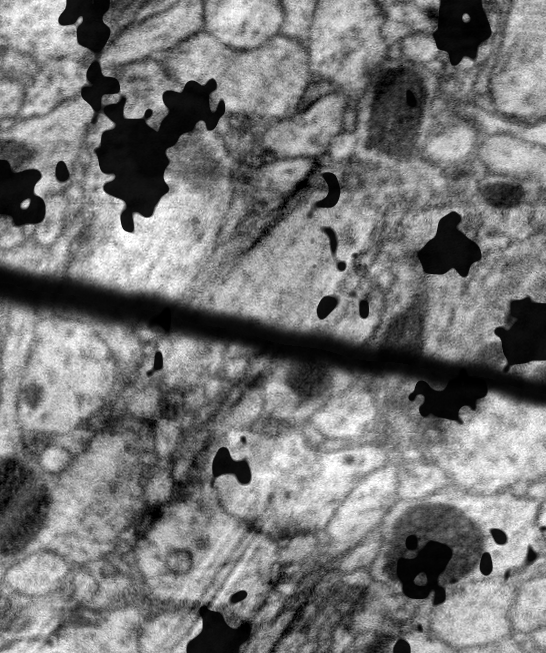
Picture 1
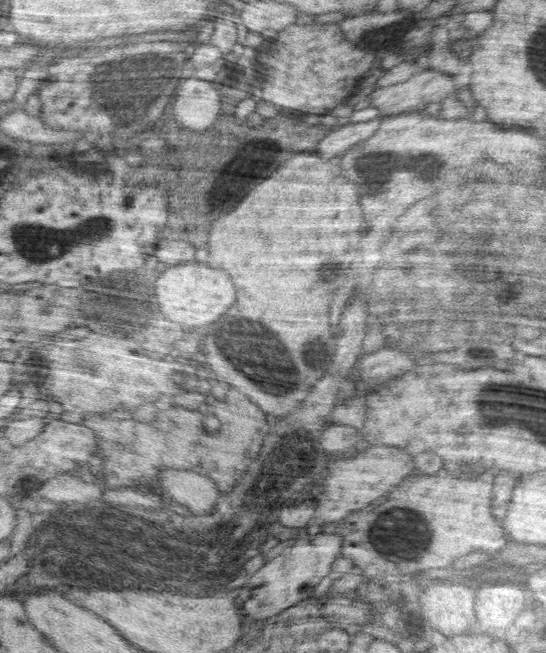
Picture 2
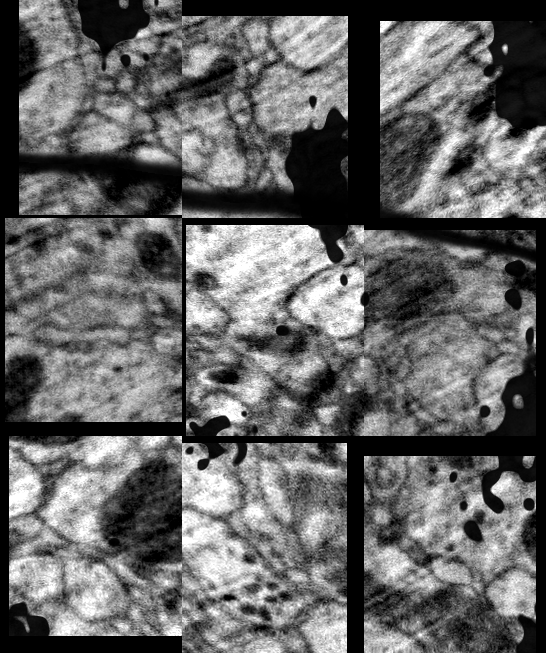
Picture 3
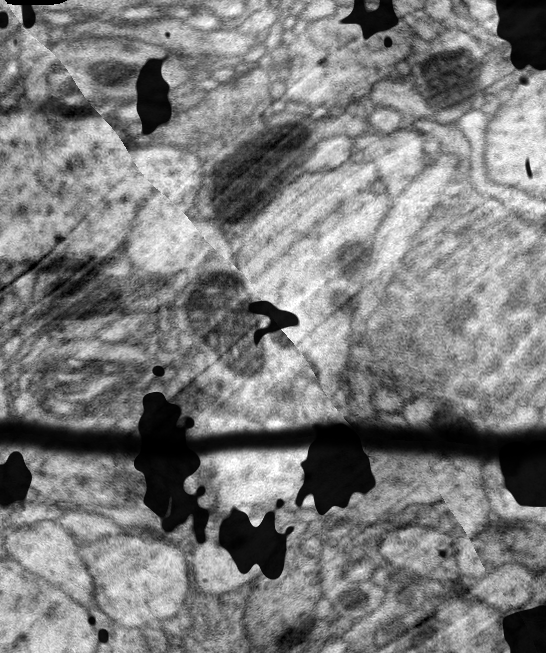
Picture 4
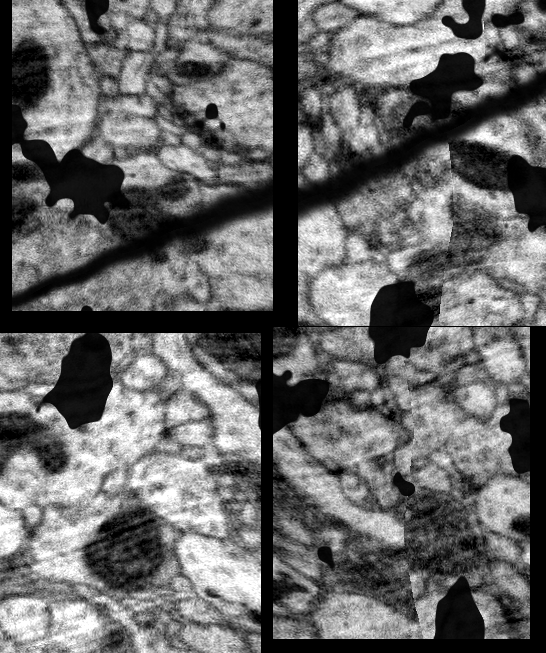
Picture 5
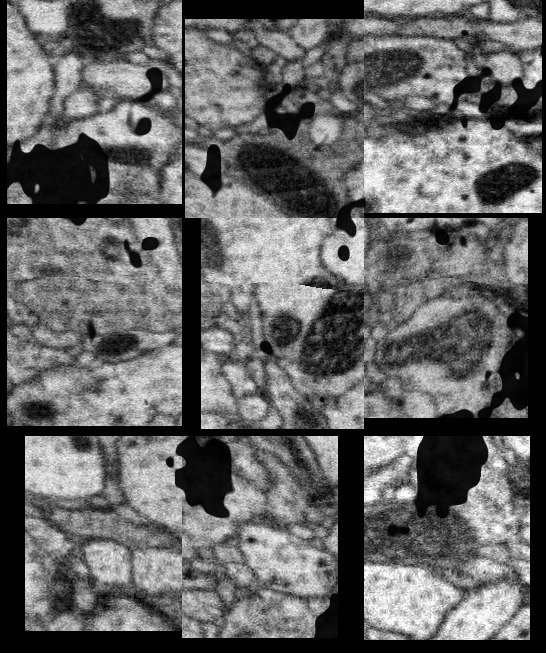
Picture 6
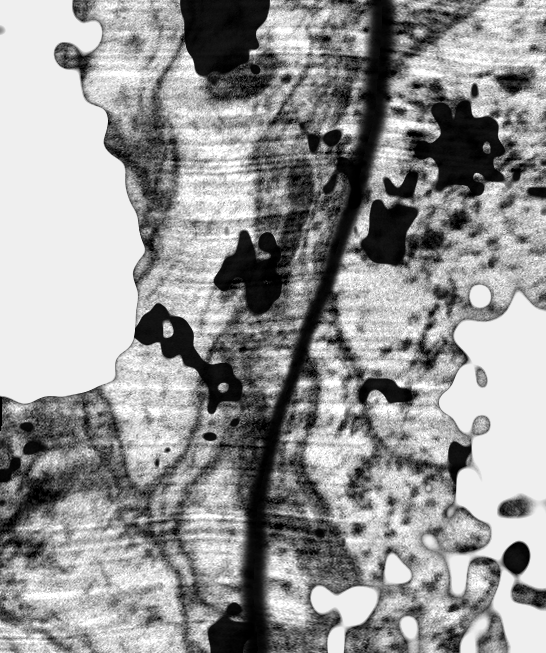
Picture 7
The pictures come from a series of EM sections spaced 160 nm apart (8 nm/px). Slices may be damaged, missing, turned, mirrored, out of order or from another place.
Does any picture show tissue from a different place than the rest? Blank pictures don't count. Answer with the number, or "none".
7

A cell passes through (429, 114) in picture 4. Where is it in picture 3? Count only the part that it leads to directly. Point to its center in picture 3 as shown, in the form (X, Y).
(98, 136)

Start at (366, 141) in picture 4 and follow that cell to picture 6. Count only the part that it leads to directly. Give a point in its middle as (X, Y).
(118, 148)

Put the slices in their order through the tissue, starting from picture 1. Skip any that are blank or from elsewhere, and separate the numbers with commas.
1, 3, 5, 2, 6, 4

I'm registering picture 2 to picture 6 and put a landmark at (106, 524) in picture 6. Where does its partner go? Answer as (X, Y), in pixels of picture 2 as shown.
(494, 562)

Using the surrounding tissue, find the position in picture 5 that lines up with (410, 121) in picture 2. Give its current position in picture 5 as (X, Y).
(148, 154)

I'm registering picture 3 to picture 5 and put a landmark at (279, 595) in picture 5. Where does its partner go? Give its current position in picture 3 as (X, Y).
(285, 607)

